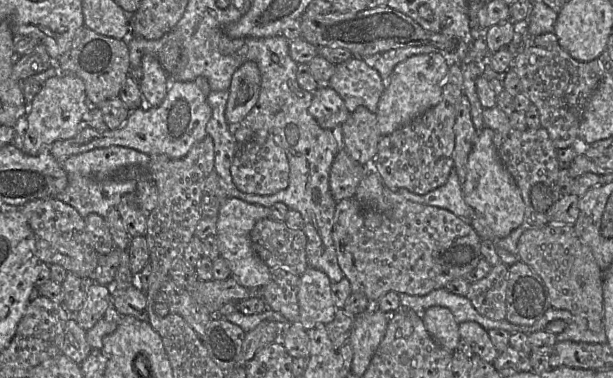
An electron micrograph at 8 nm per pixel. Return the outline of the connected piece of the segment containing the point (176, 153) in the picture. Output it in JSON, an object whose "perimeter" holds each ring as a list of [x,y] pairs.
{"perimeter":[[[172,81],[165,100],[160,106],[148,108],[143,100],[143,107],[131,111],[128,119],[121,127],[114,130],[97,131],[82,126],[74,137],[55,141],[50,147],[50,152],[60,163],[71,155],[110,146],[122,146],[147,155],[164,154],[170,158],[179,159],[207,136],[206,124],[210,117],[211,107],[207,97],[195,82]]]}

